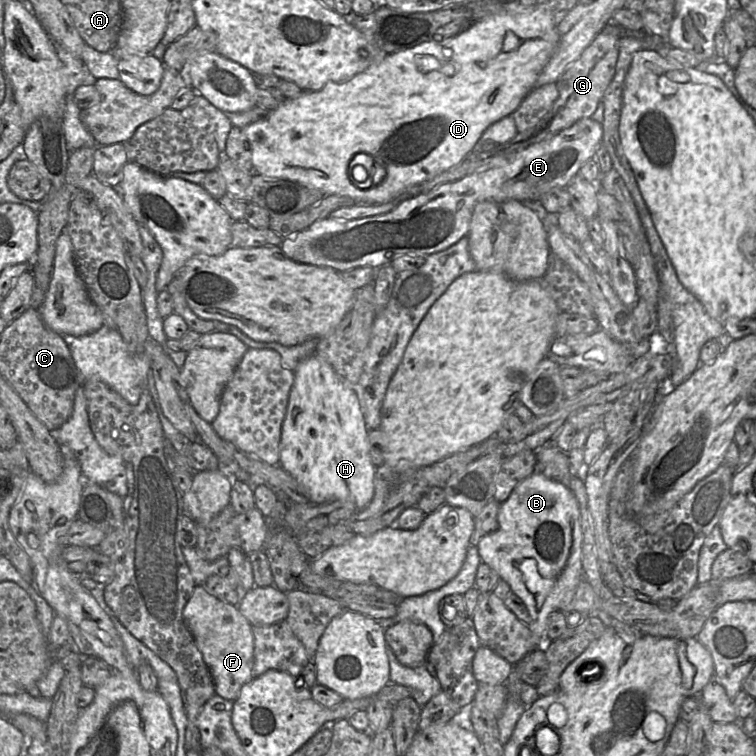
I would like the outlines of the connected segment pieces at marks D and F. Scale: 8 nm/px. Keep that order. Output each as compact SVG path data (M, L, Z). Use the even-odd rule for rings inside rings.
M509 1L505 5L505 10L502 10L499 14L491 15L491 16L483 18L482 20L480 20L479 22L474 24L471 28L469 28L465 32L463 32L455 37L448 38L446 40L439 41L439 42L436 42L436 41L424 42L424 43L421 43L410 49L399 51L399 52L396 52L393 54L388 54L380 62L370 66L363 72L356 74L355 76L353 76L352 78L350 78L348 80L345 80L342 82L328 82L319 91L304 91L302 94L300 94L299 96L297 96L295 98L285 99L280 104L279 107L277 107L273 111L269 111L268 115L265 118L262 118L254 123L249 124L248 126L246 126L244 128L242 128L242 132L250 144L250 151L252 154L251 159L252 159L252 164L254 166L254 171L257 174L259 174L261 176L265 176L267 178L290 180L293 182L297 182L301 185L307 186L309 188L318 189L318 190L322 191L325 195L347 196L347 197L350 197L350 198L356 200L358 202L358 204L382 204L382 203L389 202L393 199L396 199L407 188L421 184L424 181L430 180L430 179L434 178L436 175L442 173L443 171L460 163L465 157L467 157L473 151L474 146L480 140L482 134L488 127L490 127L496 121L502 119L503 117L513 114L513 112L519 107L519 105L525 99L525 97L535 87L535 83L536 83L536 80L537 80L539 74L541 73L541 71L543 70L543 68L549 61L549 59L552 57L552 55L560 41L560 34L557 30L557 25L558 25L558 22L564 17L564 15L566 13L567 12L554 12L554 11L550 10L549 8L539 7L539 5L537 5L537 4L536 5L524 5L524 4L520 3L519 1ZM357 153L367 153L367 154L371 155L374 160L374 166L376 164L379 164L380 166L382 166L384 168L385 177L379 184L373 185L372 187L369 187L369 188L360 188L357 186L357 183L354 180L352 181L352 175L351 175L349 163L350 163L351 159L353 158L353 156Z
M196 585L183 610L183 618L212 675L215 693L224 699L237 700L241 688L253 678L254 637L252 625L238 607L211 595Z

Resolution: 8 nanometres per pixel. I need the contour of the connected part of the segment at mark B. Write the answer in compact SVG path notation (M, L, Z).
M536 470L530 476L522 480L513 489L508 499L500 504L497 521L498 529L491 533L487 533L484 537L481 538L478 545L476 546L479 552L479 556L481 558L481 561L490 566L499 575L501 579L503 579L509 584L511 591L519 598L521 598L521 600L526 605L531 617L530 623L528 625L529 629L538 639L545 641L545 633L548 626L549 615L553 611L559 610L561 608L561 601L565 598L567 592L575 591L579 582L584 579L582 566L583 536L580 524L580 509L578 501L573 492L563 483L555 479L550 479L544 474L542 474L539 470Z

